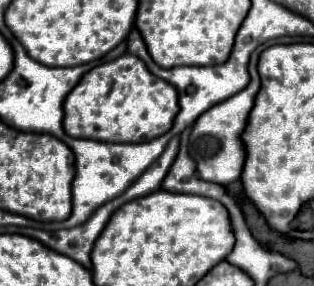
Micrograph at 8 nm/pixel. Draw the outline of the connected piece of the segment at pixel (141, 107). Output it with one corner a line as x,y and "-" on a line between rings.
121,55
109,63
93,67
81,77
63,103
63,129
71,137
141,143
151,141
171,129
179,111
177,91
171,83
149,73
145,63
133,55

